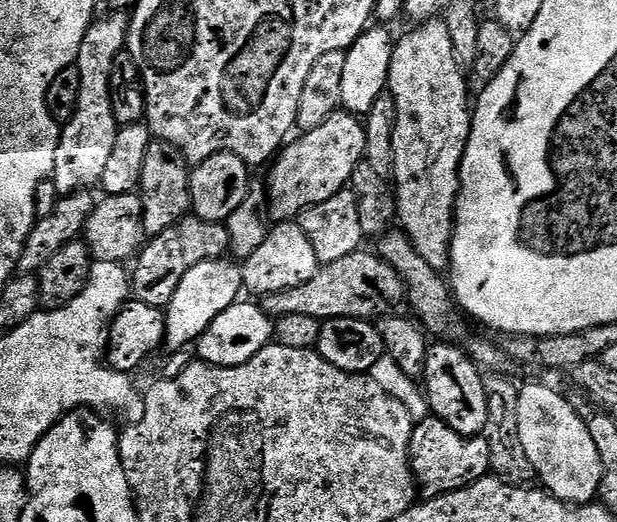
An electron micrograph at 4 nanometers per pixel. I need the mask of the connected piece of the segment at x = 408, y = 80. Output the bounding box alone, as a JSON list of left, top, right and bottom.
[388,20,472,272]

